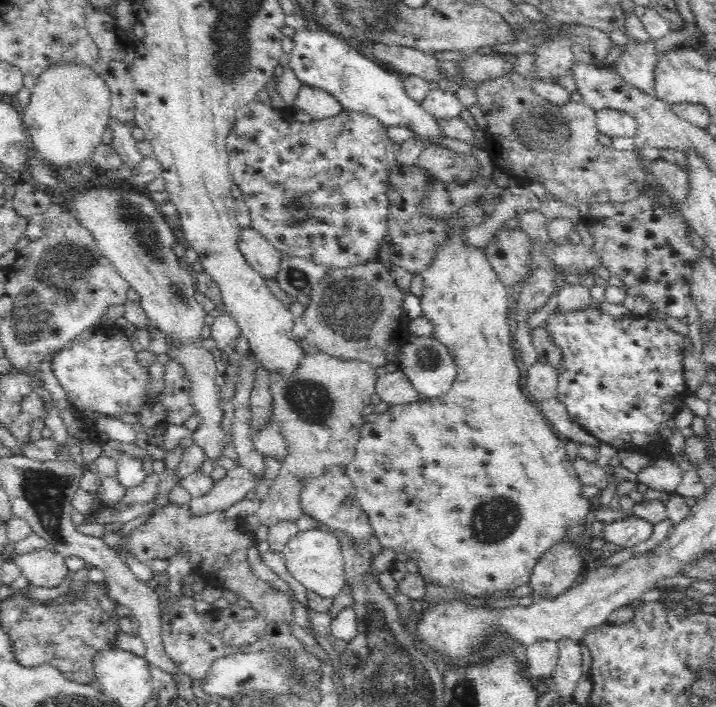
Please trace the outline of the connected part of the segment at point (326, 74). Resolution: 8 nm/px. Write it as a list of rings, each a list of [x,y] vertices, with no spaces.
[[[321,27],[296,31],[292,39],[289,65],[302,85],[325,90],[341,102],[344,110],[369,114],[385,128],[406,126],[426,144],[436,145],[446,149],[446,153],[452,153],[452,150],[443,146],[443,138],[447,136],[441,123],[421,103],[406,94],[401,74],[382,68],[340,37]]]

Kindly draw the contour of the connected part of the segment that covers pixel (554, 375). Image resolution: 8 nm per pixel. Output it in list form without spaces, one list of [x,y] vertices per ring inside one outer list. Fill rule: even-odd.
[[[536,362],[528,370],[525,394],[533,402],[544,402],[557,396],[558,372],[552,366]]]

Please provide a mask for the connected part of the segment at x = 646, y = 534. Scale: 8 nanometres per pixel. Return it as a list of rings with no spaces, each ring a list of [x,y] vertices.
[[[632,516],[616,522],[606,522],[601,538],[621,547],[634,547],[648,540],[654,532],[654,523]]]

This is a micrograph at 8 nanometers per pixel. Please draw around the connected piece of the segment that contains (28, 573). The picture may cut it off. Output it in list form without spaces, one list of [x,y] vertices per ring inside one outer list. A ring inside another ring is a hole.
[[[42,549],[28,554],[14,554],[15,563],[21,568],[22,575],[33,586],[56,588],[67,578],[68,567],[64,563],[65,556],[53,549]]]

